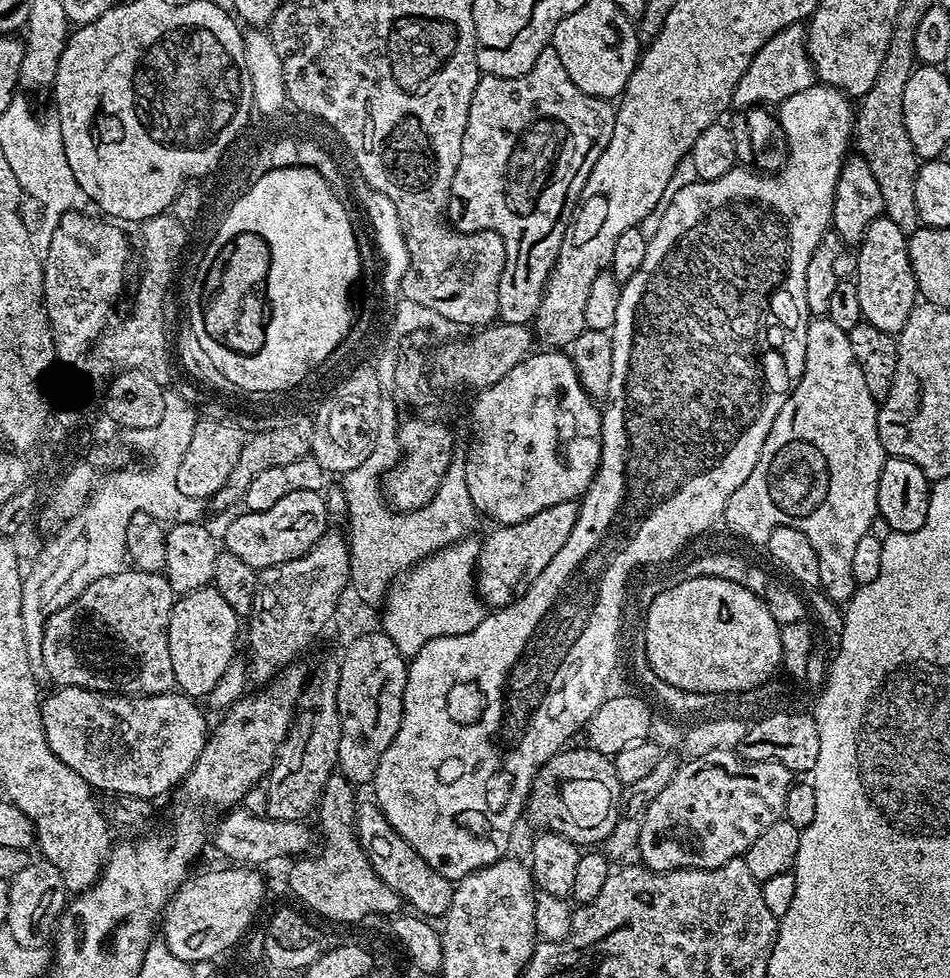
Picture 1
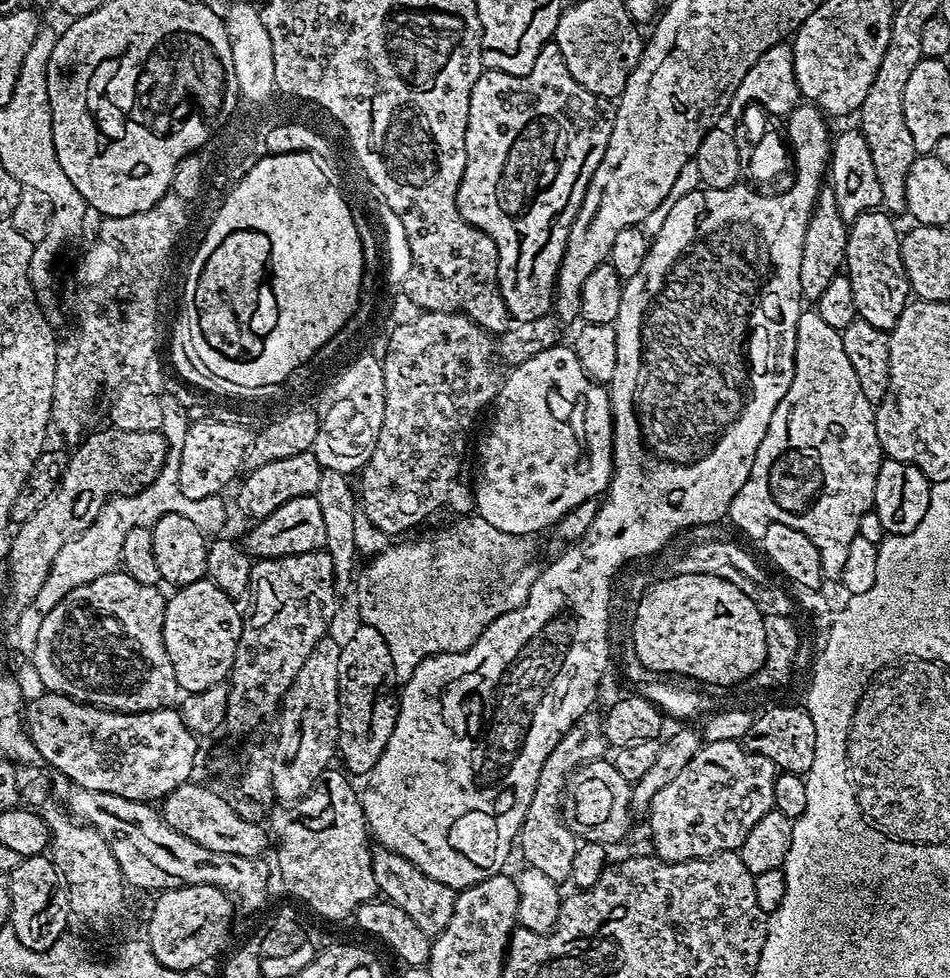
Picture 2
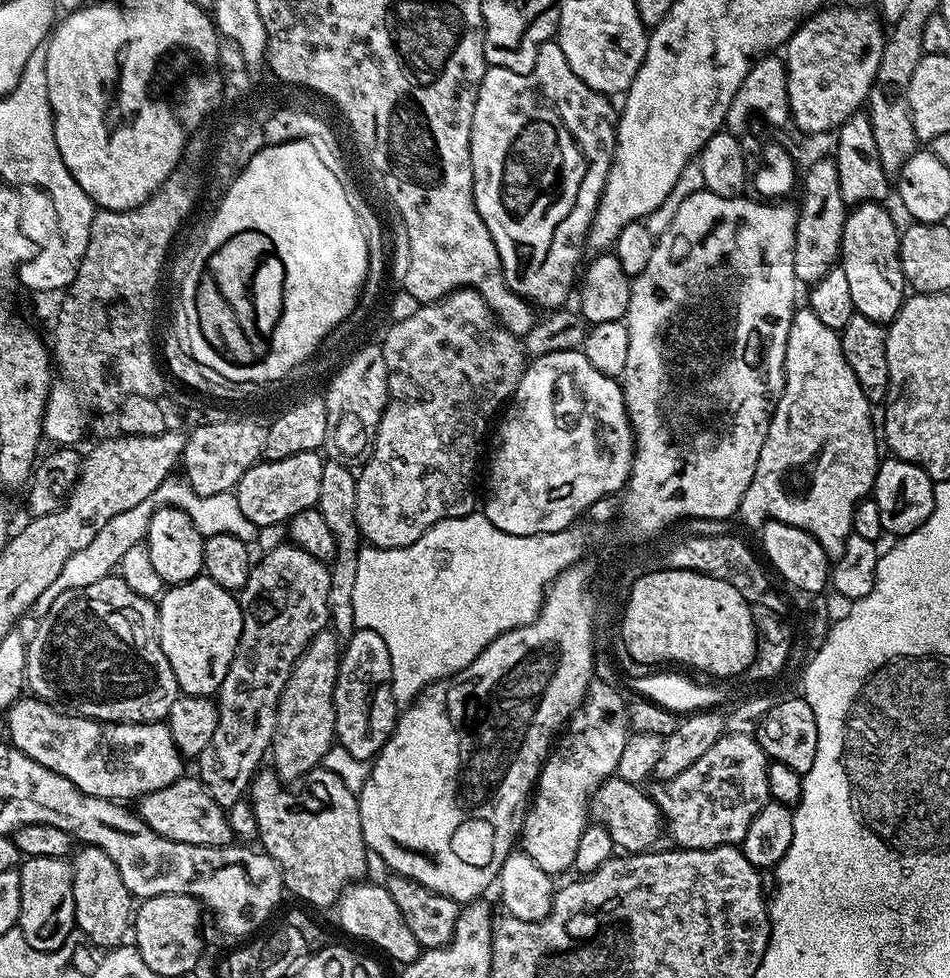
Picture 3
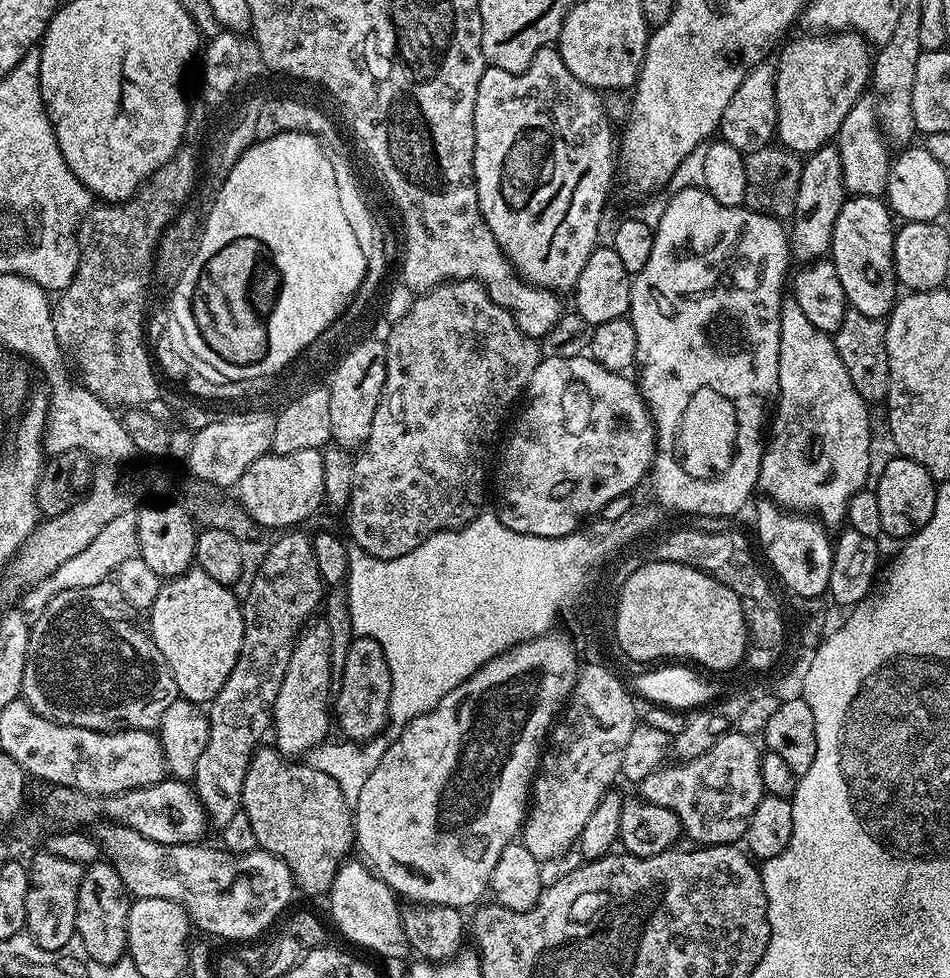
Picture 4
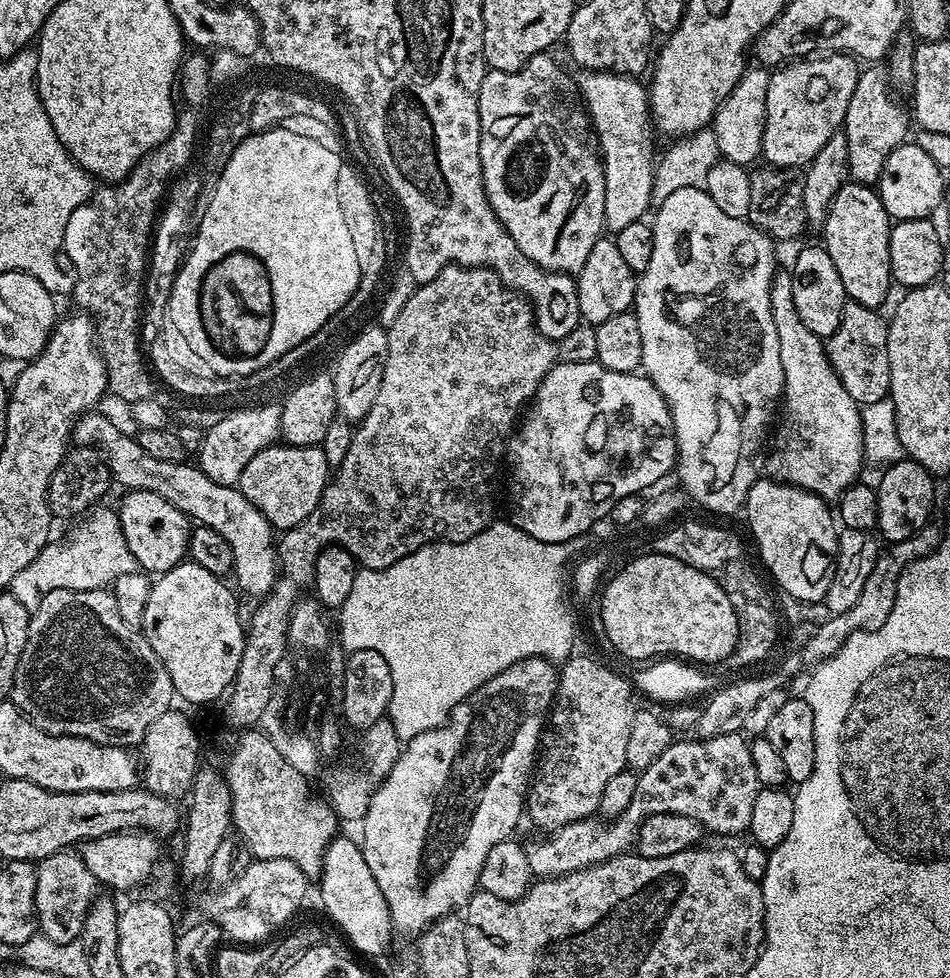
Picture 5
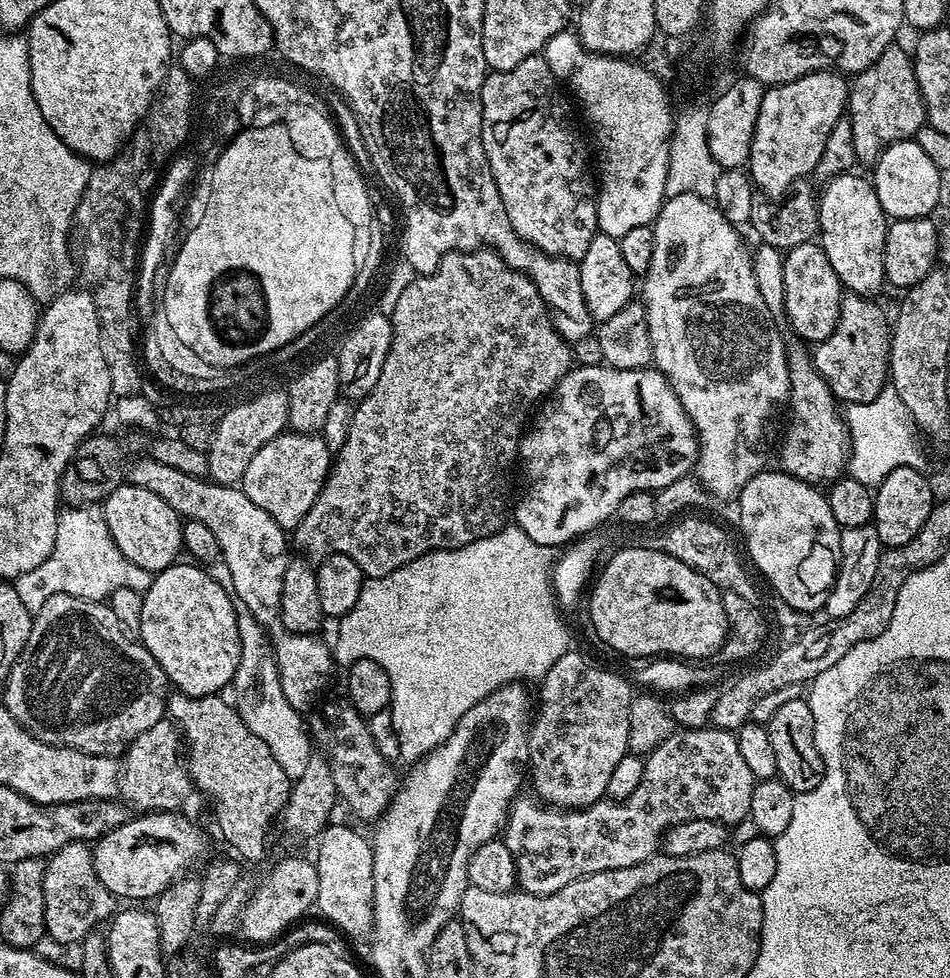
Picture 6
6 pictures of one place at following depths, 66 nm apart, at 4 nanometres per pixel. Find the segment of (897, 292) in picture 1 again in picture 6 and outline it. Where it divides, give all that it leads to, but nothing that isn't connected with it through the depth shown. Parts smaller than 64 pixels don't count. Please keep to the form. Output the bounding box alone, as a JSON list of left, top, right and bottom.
[818,171,890,298]

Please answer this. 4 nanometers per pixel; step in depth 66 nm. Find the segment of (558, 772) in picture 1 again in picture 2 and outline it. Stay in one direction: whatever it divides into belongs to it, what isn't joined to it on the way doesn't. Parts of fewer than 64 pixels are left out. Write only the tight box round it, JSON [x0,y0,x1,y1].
[566,759,634,846]

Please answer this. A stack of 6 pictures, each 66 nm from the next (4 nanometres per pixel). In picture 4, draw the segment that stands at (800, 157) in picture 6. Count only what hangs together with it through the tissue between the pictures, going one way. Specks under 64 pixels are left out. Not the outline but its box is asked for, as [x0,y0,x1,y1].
[774,32,874,154]

